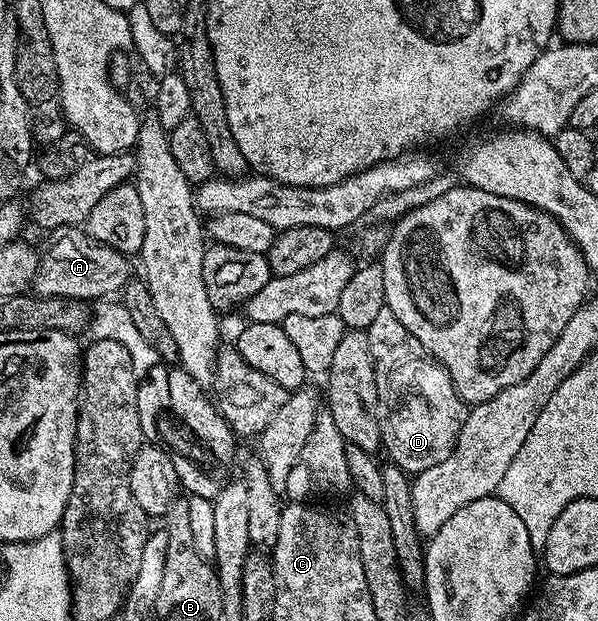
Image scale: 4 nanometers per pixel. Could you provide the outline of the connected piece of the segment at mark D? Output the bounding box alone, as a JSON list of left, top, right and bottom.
[365,310,467,475]

